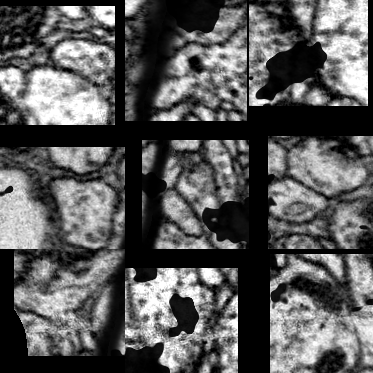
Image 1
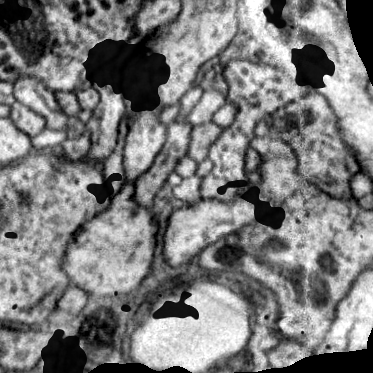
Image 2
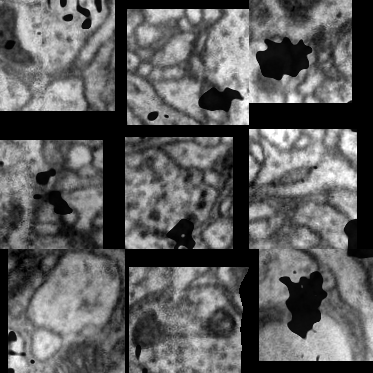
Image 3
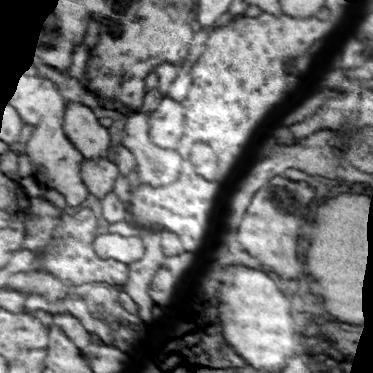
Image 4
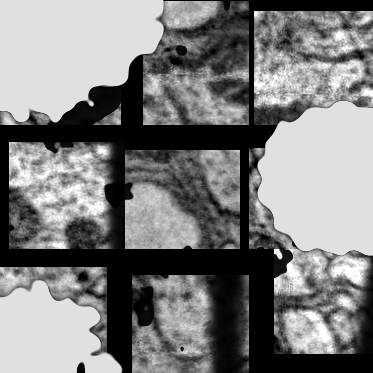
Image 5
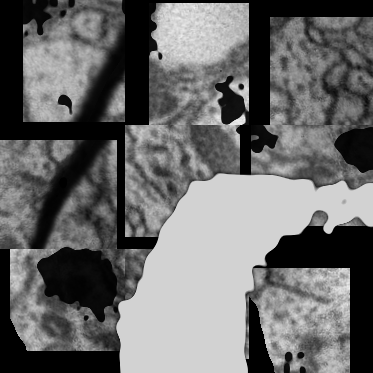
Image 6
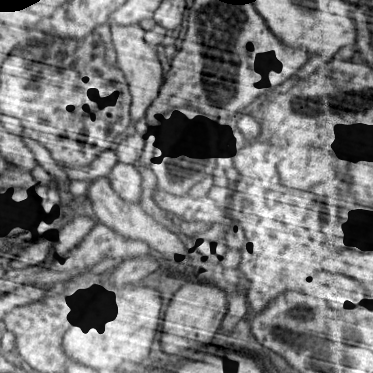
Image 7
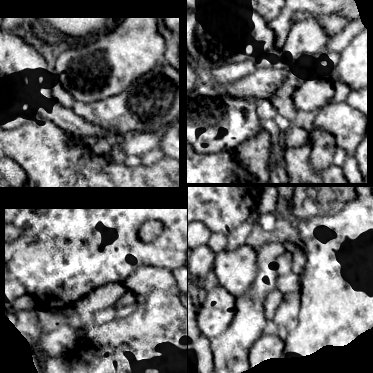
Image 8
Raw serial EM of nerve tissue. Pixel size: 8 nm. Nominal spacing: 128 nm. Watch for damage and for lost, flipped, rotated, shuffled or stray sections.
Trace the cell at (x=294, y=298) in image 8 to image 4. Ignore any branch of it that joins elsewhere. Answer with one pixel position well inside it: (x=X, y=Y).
(x=9, y=161)

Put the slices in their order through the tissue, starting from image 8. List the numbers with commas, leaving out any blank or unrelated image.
8, 4, 1, 3, 7, 6, 2, 5

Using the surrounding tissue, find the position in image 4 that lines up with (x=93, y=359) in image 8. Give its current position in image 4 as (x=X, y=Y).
(x=147, y=12)

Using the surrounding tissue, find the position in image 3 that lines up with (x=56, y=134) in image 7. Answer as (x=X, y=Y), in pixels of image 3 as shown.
(x=134, y=227)

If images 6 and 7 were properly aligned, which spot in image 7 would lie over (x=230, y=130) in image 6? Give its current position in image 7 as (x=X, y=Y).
(x=35, y=99)

